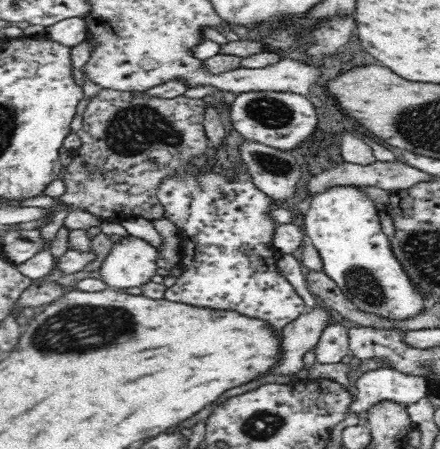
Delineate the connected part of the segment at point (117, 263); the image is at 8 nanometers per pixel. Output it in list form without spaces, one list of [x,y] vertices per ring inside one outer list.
[[[127,234],[114,241],[100,266],[101,280],[108,287],[137,287],[150,281],[160,251],[145,239]]]

